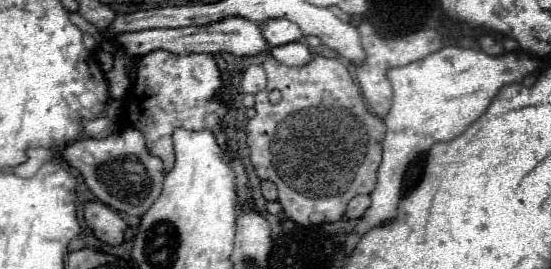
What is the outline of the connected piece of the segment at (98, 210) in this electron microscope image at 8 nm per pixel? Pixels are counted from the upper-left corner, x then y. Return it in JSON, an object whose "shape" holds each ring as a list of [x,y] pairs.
{"shape":[[[88,201],[84,205],[84,219],[86,219],[86,225],[90,227],[90,231],[94,233],[94,237],[98,237],[100,241],[104,241],[112,247],[116,247],[124,241],[122,237],[124,237],[126,221],[112,207],[108,207],[100,201]]]}

